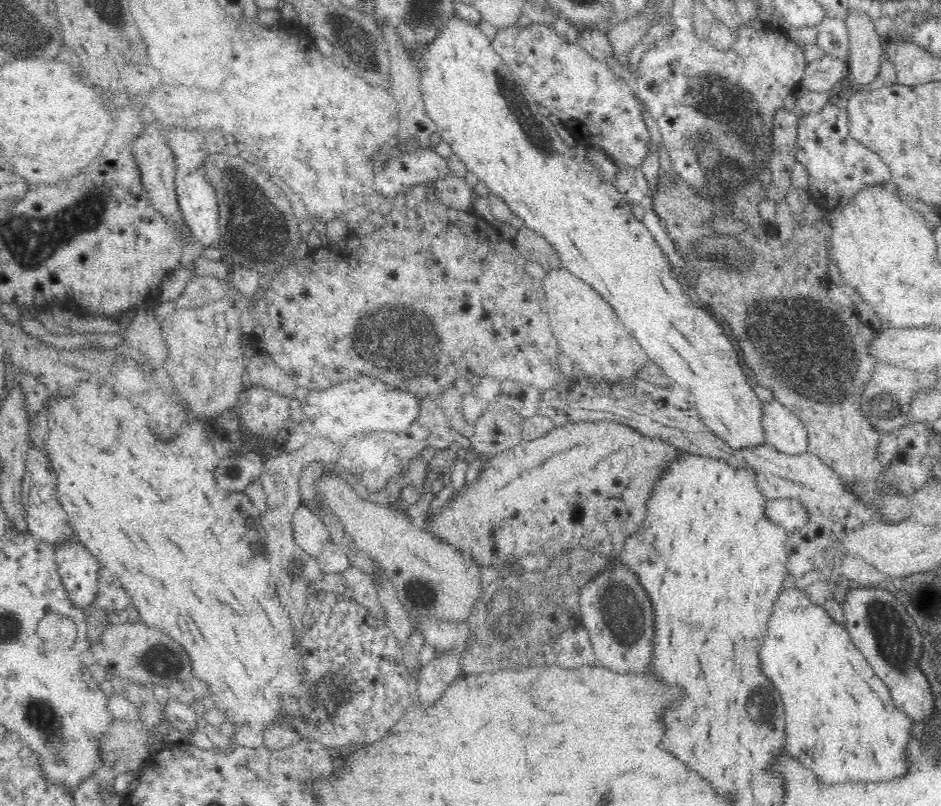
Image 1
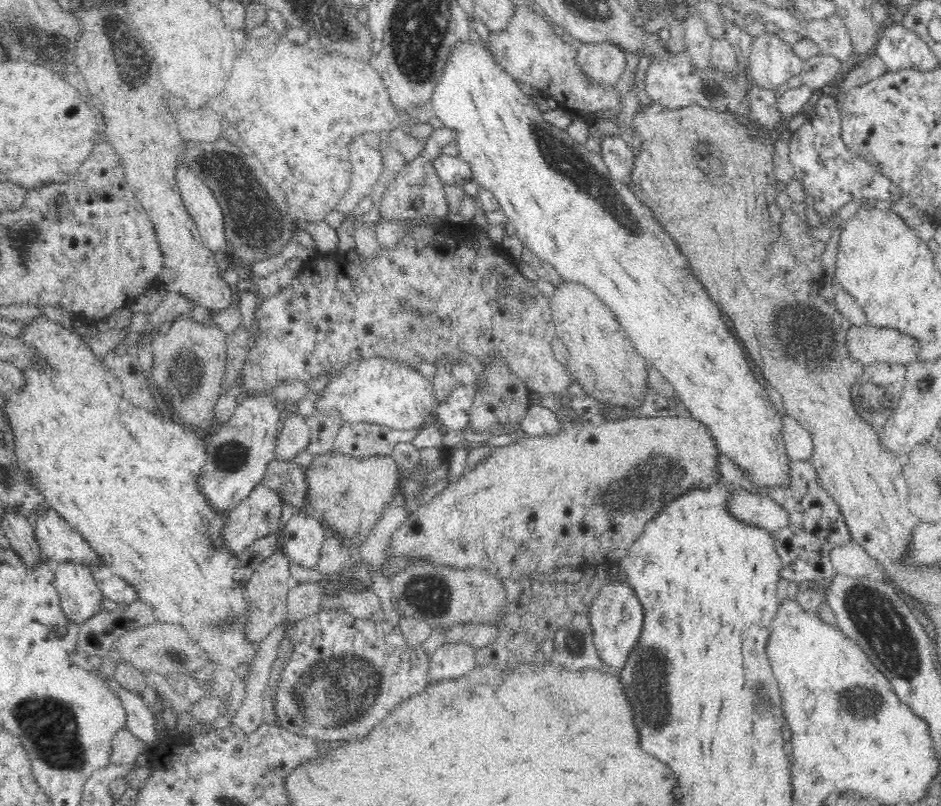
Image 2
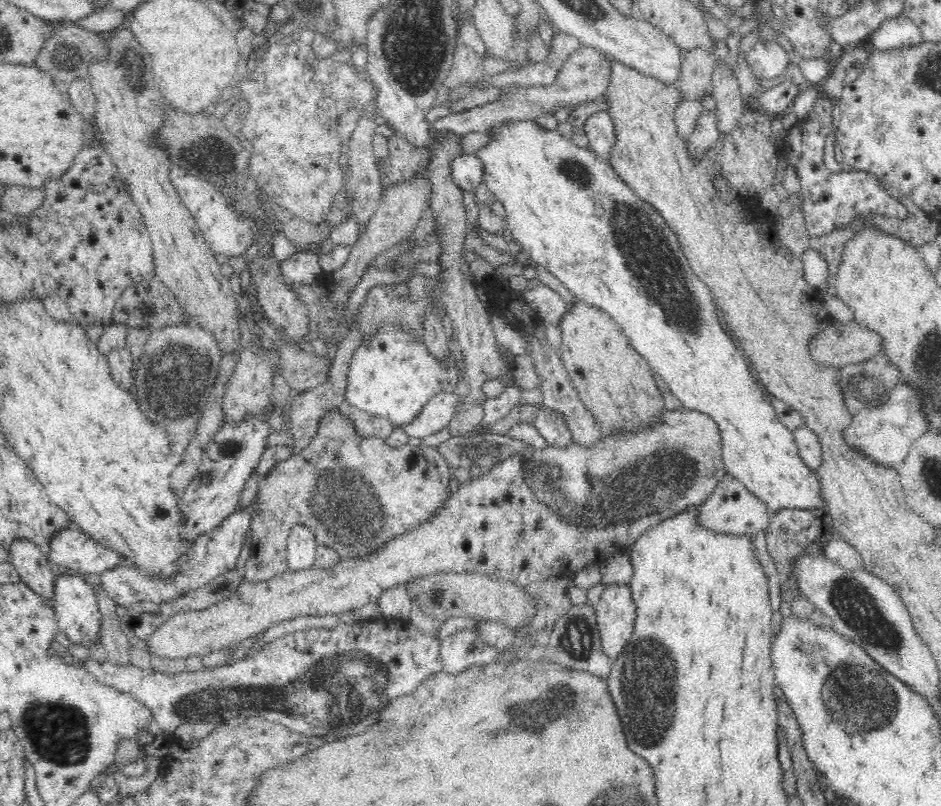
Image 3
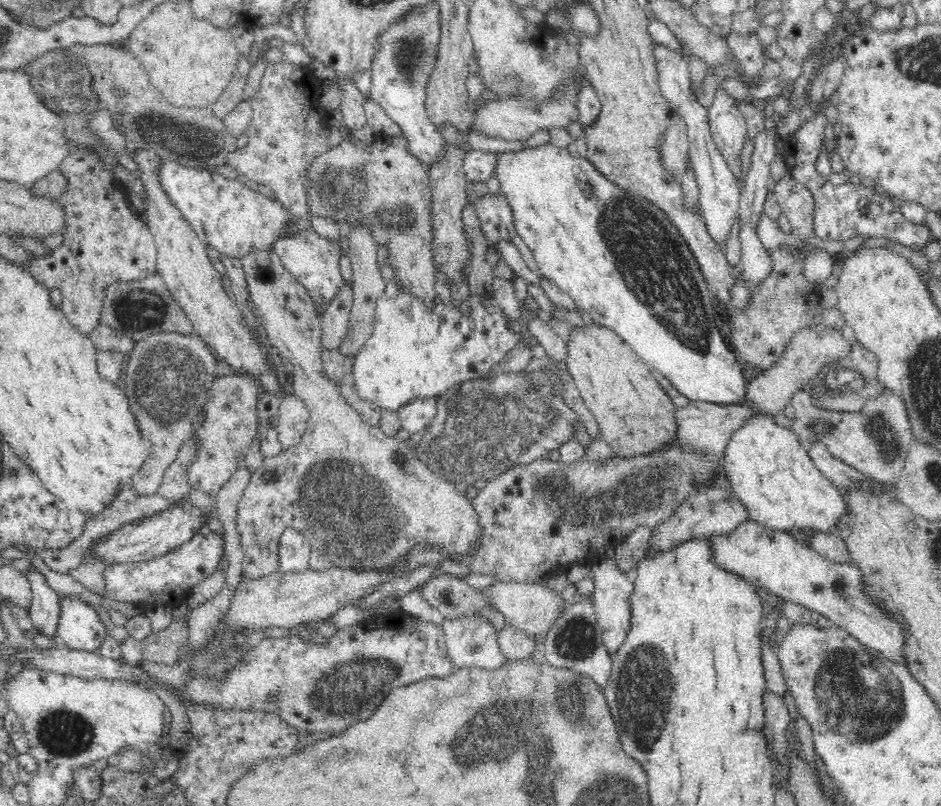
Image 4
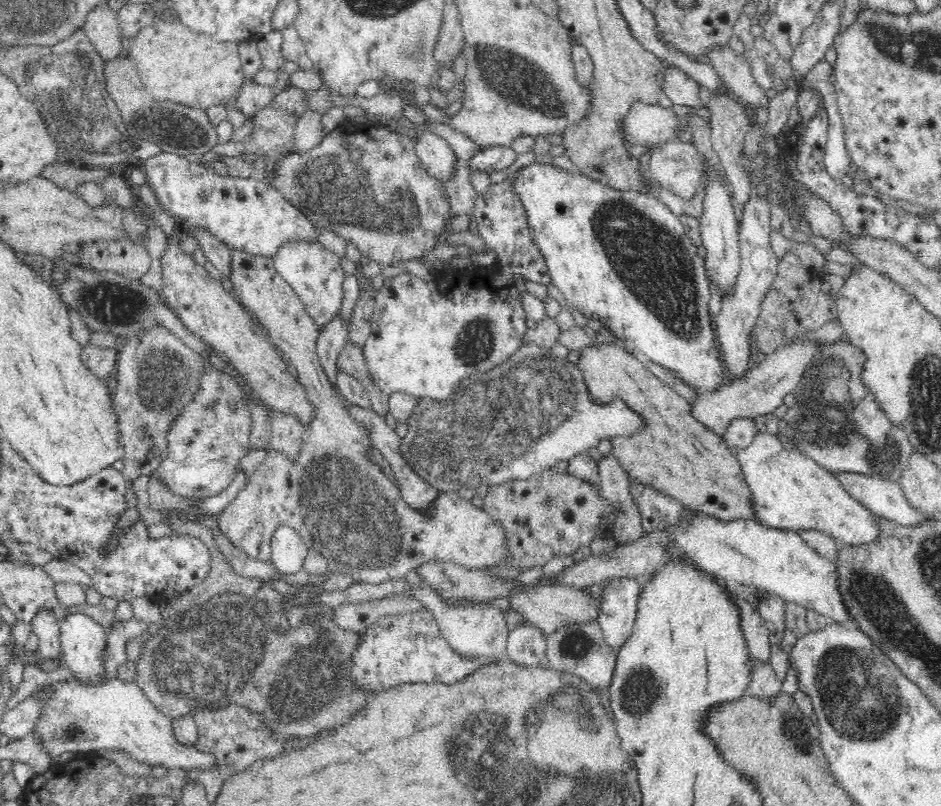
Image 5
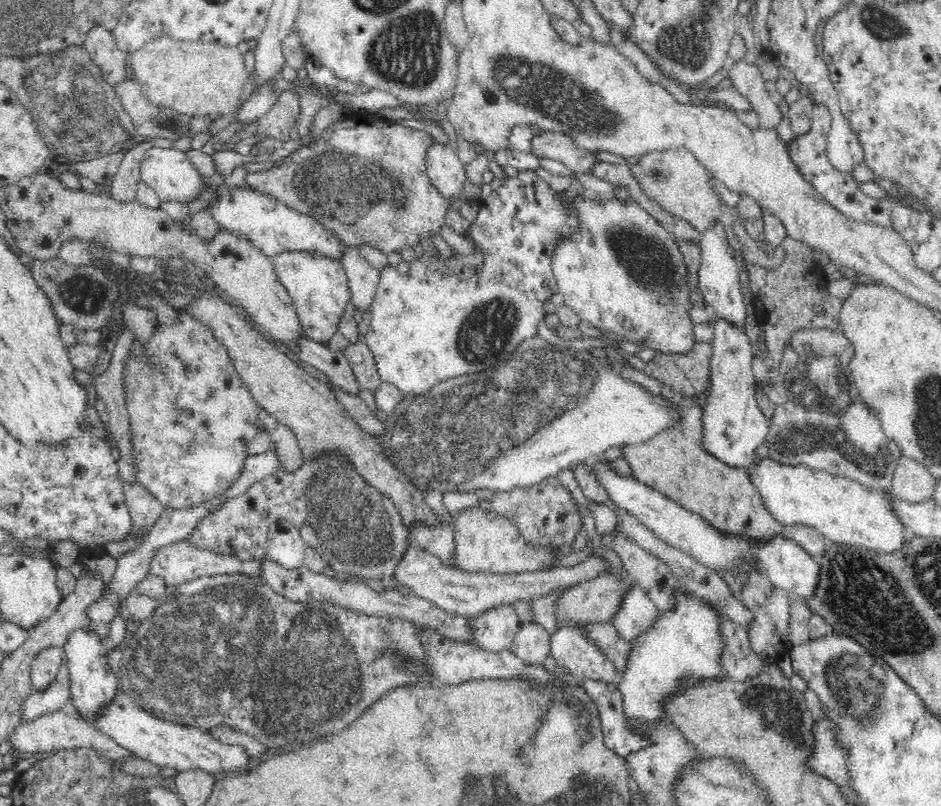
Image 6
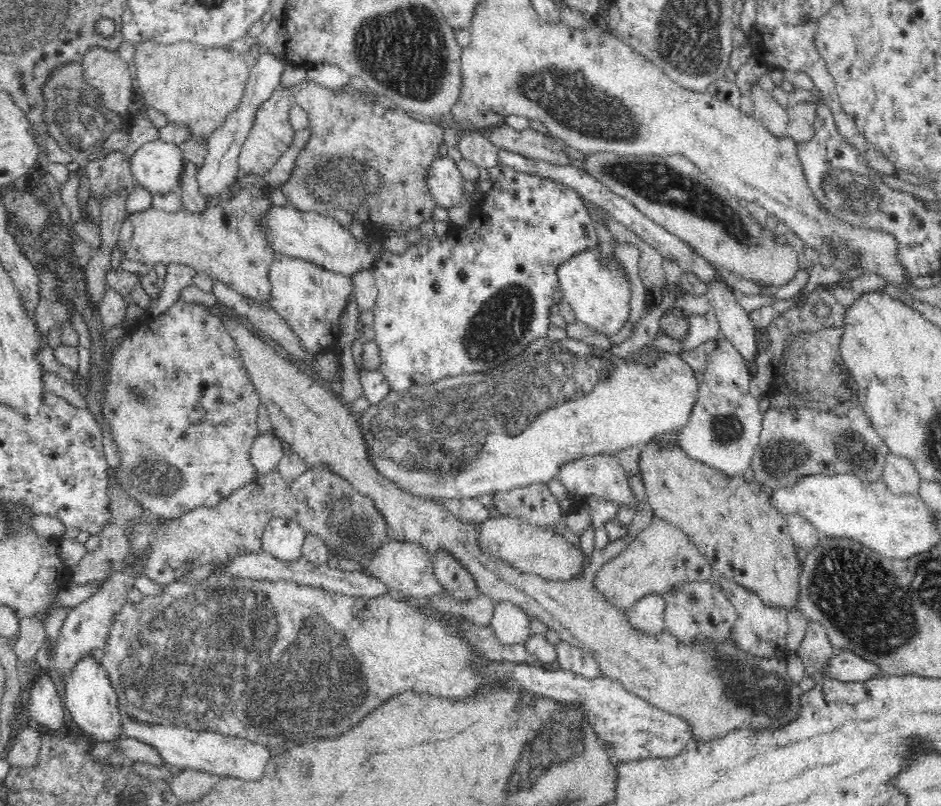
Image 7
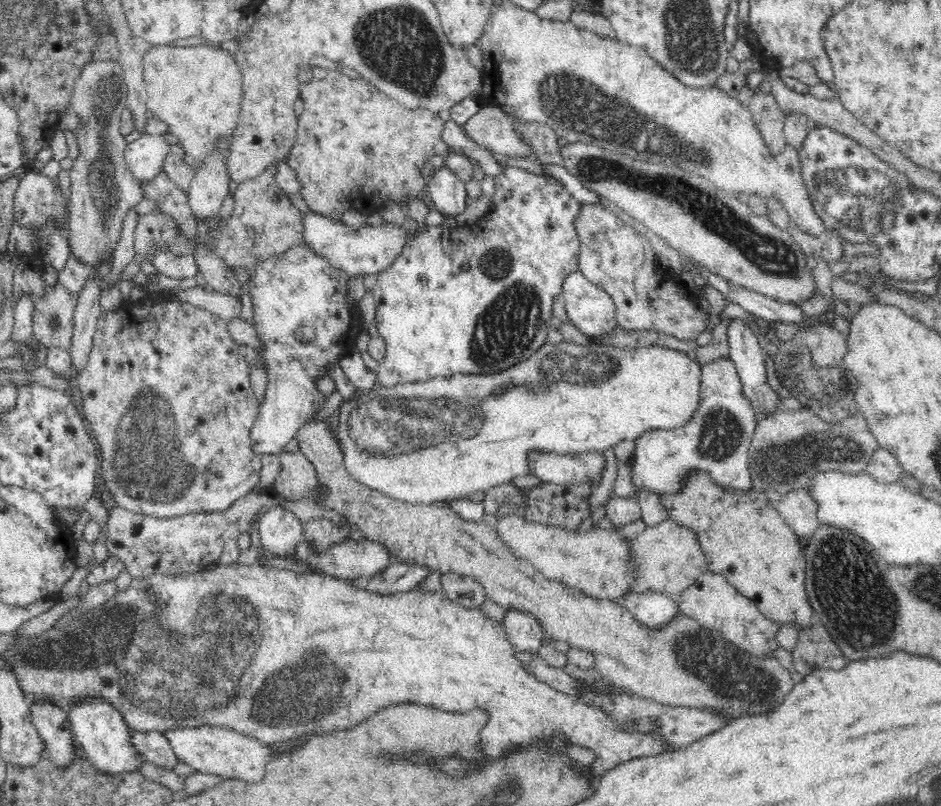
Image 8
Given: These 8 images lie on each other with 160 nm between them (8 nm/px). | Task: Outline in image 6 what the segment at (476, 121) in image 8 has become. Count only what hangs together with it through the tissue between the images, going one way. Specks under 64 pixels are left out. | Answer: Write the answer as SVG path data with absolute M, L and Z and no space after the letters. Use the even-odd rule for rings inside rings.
M544 131L532 139L532 148L537 156L558 160L573 173L592 175L594 165L600 162L597 158L598 152L578 148L564 133Z

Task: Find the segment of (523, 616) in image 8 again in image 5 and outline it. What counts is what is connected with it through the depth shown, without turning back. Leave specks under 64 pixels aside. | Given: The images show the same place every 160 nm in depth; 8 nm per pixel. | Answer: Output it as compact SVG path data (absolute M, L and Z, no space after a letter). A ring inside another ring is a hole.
M428 596L428 600L424 600L424 604L430 608L429 611L434 614L441 634L452 647L452 651L458 655L472 658L472 656L478 656L478 648L480 648L480 652L488 652L488 650L502 652L506 648L506 638L508 638L509 631L502 611L489 606L448 606L438 598L434 600L432 596Z

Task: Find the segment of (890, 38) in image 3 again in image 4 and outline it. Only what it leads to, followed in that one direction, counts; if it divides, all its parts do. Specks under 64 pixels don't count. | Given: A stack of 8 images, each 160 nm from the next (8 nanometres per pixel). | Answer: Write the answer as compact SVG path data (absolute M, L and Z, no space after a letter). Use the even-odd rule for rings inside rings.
M900 3L890 9L878 11L868 26L878 34L886 34L902 28L911 29L919 24L917 20L913 7L909 3Z

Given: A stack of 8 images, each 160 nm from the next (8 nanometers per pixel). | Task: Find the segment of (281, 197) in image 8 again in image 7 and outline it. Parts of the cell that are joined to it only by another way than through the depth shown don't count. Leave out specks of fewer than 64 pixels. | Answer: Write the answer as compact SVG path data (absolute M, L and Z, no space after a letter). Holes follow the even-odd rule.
M248 186L231 200L208 207L203 213L192 213L186 208L168 213L154 207L127 212L116 246L126 259L145 266L150 263L190 266L198 274L208 275L213 282L220 281L244 297L272 309L269 270L276 252L268 245L262 227L258 225L260 214L270 206L266 188Z

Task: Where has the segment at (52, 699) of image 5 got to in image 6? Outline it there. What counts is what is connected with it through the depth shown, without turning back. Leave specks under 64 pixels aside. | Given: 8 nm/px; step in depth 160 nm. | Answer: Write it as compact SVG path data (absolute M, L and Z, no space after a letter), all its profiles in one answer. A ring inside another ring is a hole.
M121 687L116 688L114 700L110 704L100 706L100 710L92 716L92 718L85 718L81 716L86 722L90 722L92 727L96 727L96 731L105 734L112 738L120 747L128 749L134 756L140 756L144 760L150 760L158 766L170 766L176 770L188 770L188 768L198 768L198 770L205 770L211 774L215 772L225 771L226 773L238 774L240 768L248 768L250 759L248 753L242 747L235 747L222 744L213 739L213 736L208 732L199 730L197 728L188 728L188 725L176 724L175 721L160 720L160 717L148 712L140 704L136 704L134 699L124 691Z

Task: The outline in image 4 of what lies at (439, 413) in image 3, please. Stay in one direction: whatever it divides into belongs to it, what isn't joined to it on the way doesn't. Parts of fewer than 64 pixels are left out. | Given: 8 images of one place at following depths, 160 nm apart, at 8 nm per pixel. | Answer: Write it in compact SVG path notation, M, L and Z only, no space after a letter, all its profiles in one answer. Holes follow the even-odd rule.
M423 397L399 408L401 428L411 434L432 426L436 413L437 397Z

